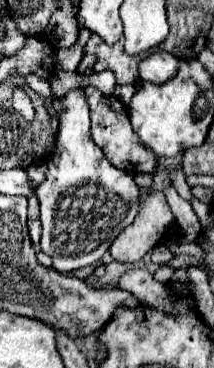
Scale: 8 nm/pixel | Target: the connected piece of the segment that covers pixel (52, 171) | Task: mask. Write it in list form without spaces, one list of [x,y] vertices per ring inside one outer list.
[[[76,87],[70,89],[62,99],[62,113],[58,117],[58,133],[56,133],[56,147],[48,161],[46,181],[36,187],[36,197],[40,203],[40,221],[42,221],[42,239],[40,247],[46,255],[52,257],[54,269],[60,273],[70,273],[74,269],[86,267],[102,259],[102,255],[112,245],[112,239],[124,227],[132,225],[136,215],[140,213],[140,187],[134,183],[134,175],[122,169],[116,169],[100,147],[92,141],[90,135],[90,117],[88,117],[88,103],[84,89]]]

